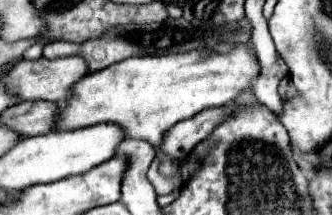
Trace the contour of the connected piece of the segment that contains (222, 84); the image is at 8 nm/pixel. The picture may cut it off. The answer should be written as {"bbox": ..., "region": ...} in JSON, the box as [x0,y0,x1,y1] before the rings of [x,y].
{"bbox":[59,44,261,176],"region":[[[239,44],[231,52],[225,52],[225,54],[193,50],[193,52],[163,54],[163,56],[127,58],[127,60],[107,66],[103,70],[91,72],[81,82],[77,82],[77,86],[73,88],[73,96],[67,102],[63,102],[63,106],[61,106],[59,130],[77,130],[77,128],[87,128],[87,126],[101,124],[101,122],[117,122],[119,126],[125,126],[127,136],[147,140],[155,148],[156,157],[160,160],[160,172],[163,175],[173,176],[179,170],[179,164],[161,150],[165,134],[177,122],[193,118],[195,114],[199,114],[205,108],[225,106],[229,102],[233,102],[241,92],[251,90],[253,78],[257,78],[259,74],[261,74],[261,64],[259,64],[255,52],[247,44]]]}

